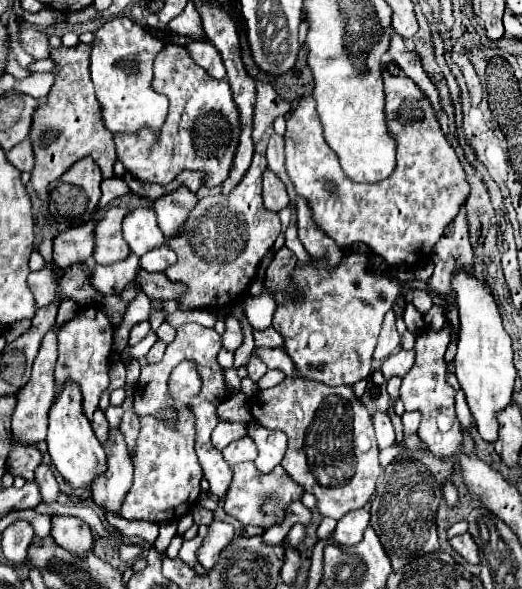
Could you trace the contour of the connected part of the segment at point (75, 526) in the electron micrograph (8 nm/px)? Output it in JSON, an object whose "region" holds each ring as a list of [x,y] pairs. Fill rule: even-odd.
{"region":[[[55,516],[51,534],[57,542],[57,546],[71,550],[77,554],[77,558],[85,558],[85,554],[93,552],[93,534],[89,524],[75,516]]]}

